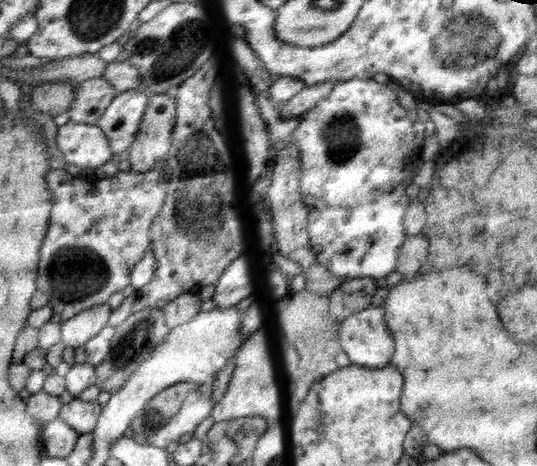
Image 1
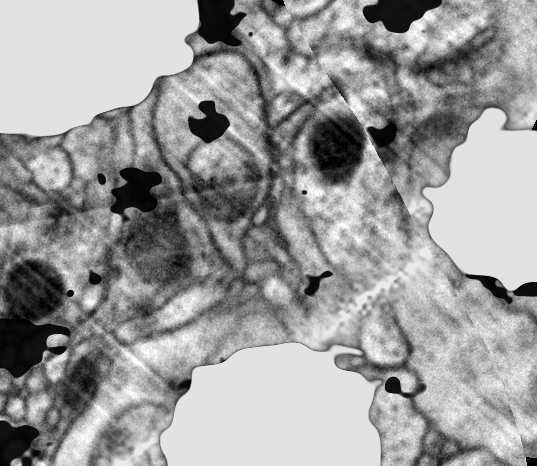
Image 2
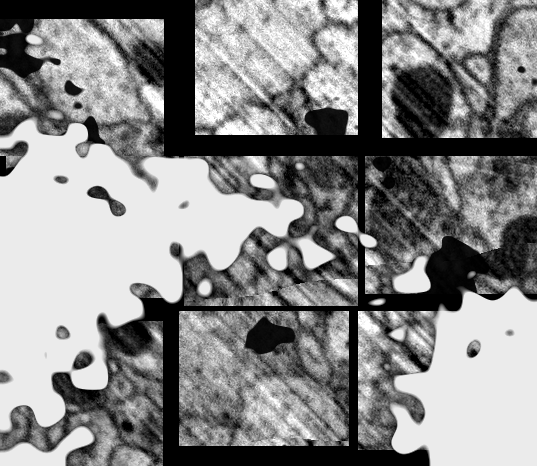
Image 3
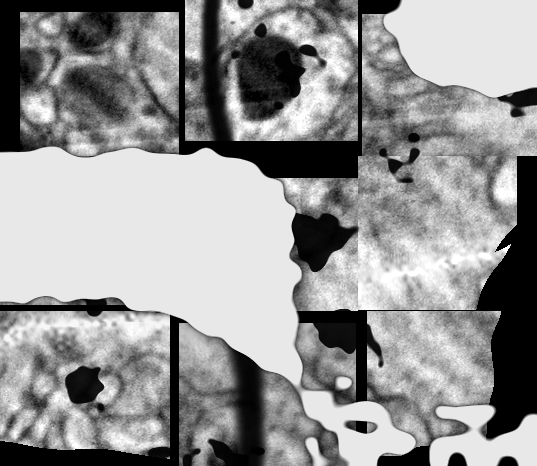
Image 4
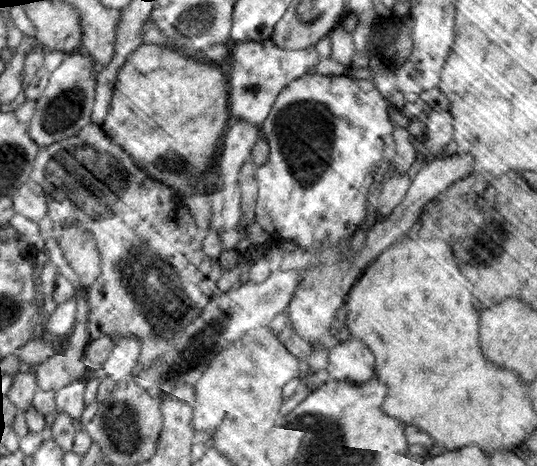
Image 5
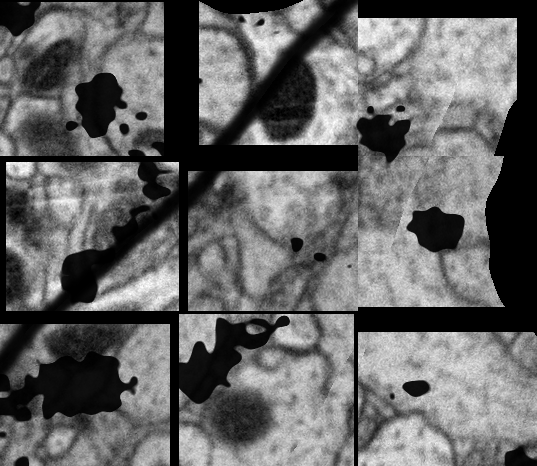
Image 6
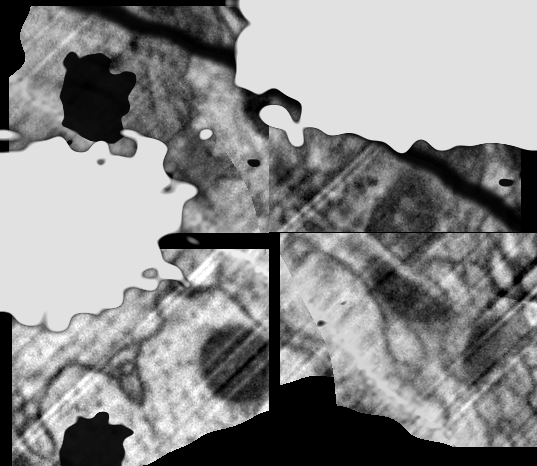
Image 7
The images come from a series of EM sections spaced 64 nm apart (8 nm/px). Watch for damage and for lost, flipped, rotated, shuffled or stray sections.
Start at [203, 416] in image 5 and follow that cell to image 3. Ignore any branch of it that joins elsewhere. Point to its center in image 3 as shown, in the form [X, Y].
[158, 99]

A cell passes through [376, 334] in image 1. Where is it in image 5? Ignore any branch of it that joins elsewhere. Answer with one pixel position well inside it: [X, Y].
[351, 362]

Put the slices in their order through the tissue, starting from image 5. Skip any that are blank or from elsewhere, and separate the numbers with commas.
5, 7, 4, 6, 3, 2, 1

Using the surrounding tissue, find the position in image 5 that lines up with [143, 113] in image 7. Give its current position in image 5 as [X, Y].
[415, 200]

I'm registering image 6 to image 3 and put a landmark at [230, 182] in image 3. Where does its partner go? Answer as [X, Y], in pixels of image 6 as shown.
[271, 193]

